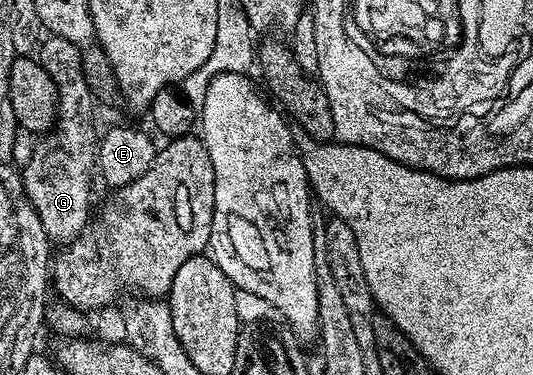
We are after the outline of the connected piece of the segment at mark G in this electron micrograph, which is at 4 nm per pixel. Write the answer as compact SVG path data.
M48 36L37 50L37 60L45 71L49 71L57 87L59 111L53 132L40 140L44 141L36 147L27 166L22 166L23 192L37 211L47 238L56 246L66 247L84 236L86 229L83 228L91 217L91 189L87 186L87 176L93 173L97 161L97 132L91 126L97 102L85 81L80 46L64 37Z

